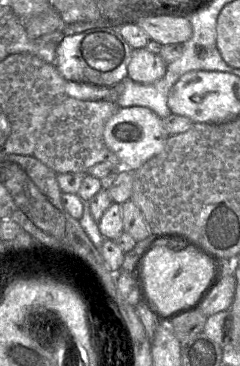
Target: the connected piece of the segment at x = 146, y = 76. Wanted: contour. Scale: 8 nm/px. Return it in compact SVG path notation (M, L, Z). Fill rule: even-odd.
M146 48L133 49L128 76L140 84L152 84L165 76L167 66L159 54L154 54Z

